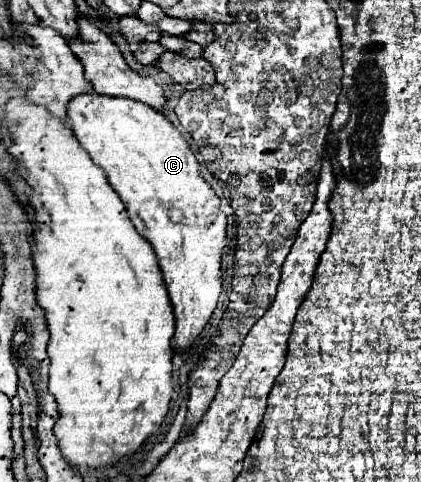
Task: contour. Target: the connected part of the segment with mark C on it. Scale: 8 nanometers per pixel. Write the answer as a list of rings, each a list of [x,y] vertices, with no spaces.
[[[96,92],[80,94],[80,98],[68,104],[68,124],[82,148],[90,154],[92,162],[106,172],[106,178],[124,202],[128,218],[134,224],[136,232],[150,242],[158,258],[176,316],[176,332],[172,338],[174,348],[178,352],[188,350],[202,328],[208,324],[218,304],[222,288],[220,256],[226,244],[226,216],[220,210],[220,198],[202,178],[202,164],[190,150],[188,142],[180,136],[180,132],[164,118],[164,114],[138,100],[104,98]]]

